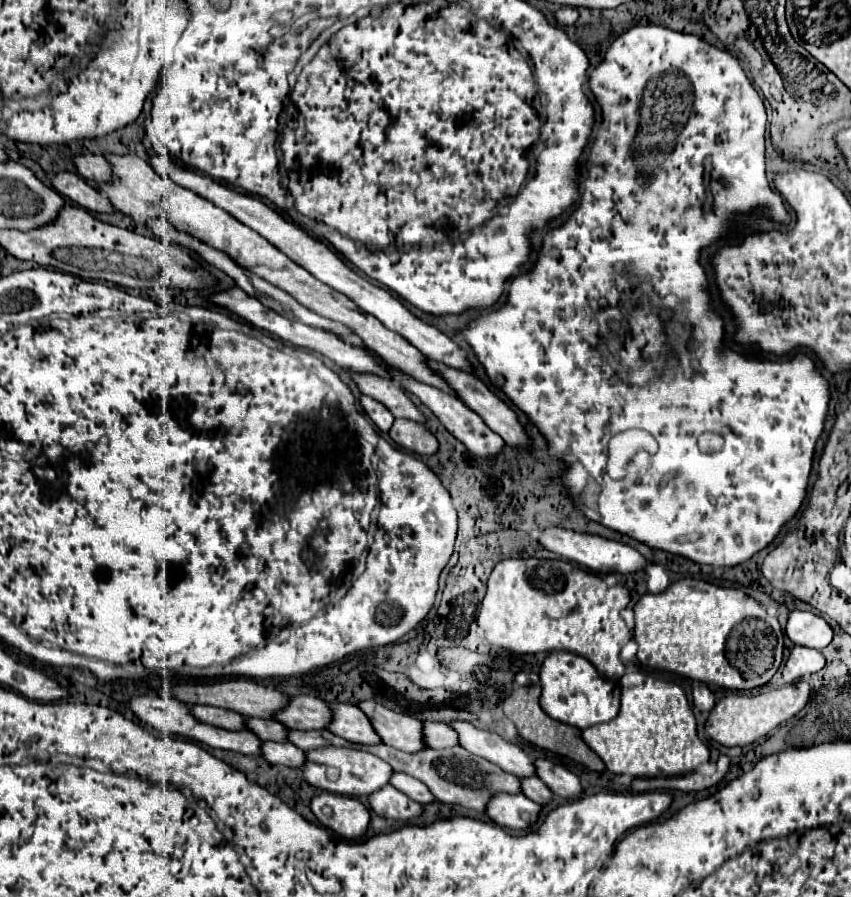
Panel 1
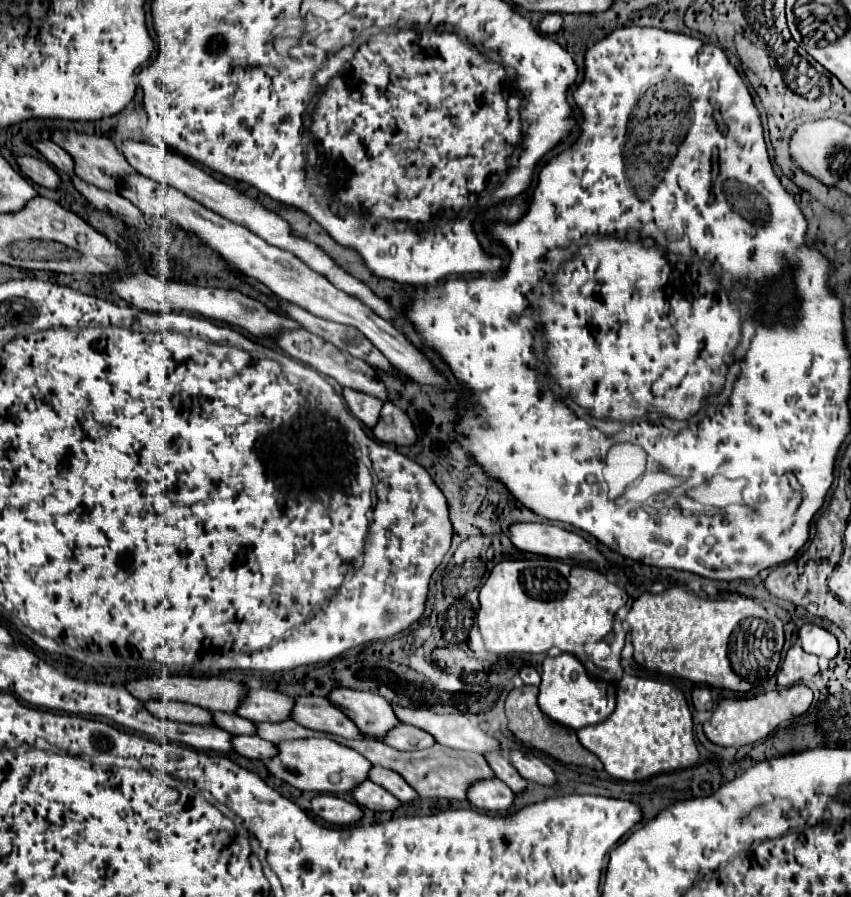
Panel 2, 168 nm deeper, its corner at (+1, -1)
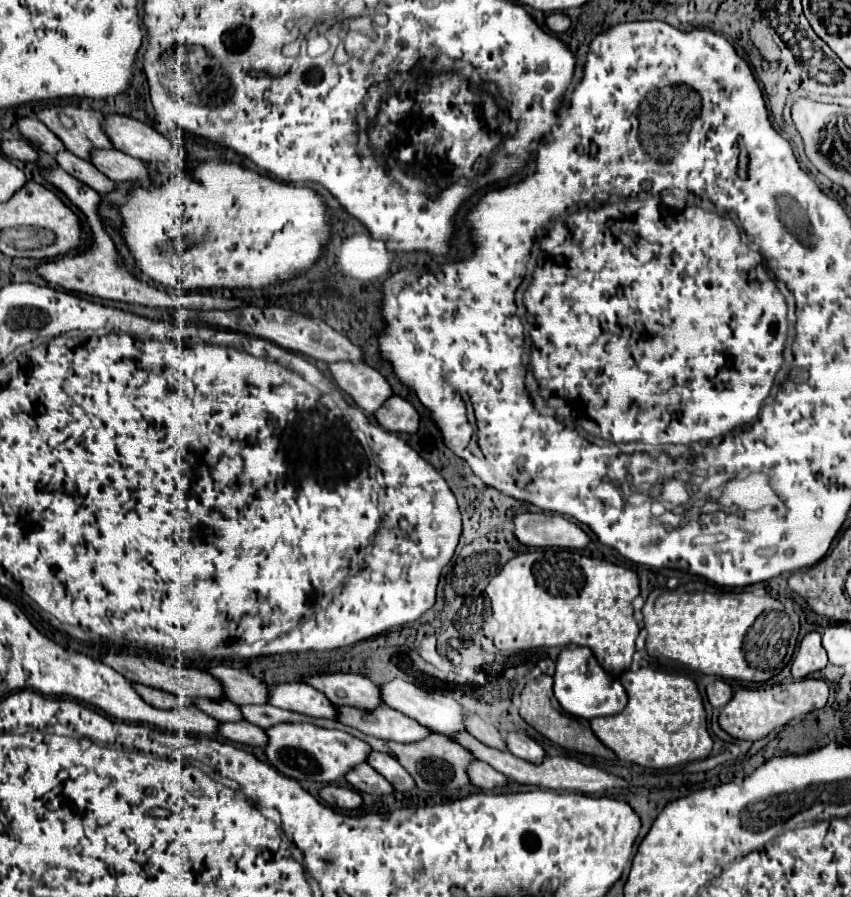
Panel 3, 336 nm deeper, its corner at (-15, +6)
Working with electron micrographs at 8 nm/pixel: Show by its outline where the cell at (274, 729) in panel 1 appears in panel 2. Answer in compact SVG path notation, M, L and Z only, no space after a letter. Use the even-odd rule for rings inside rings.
M214 715L216 725L224 727L232 735L256 735L256 723L240 715Z

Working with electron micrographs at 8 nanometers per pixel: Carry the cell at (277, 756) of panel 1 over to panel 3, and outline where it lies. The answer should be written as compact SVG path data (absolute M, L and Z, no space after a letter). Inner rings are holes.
M246 720L220 722L218 724L218 734L226 740L240 742L240 744L250 744L250 746L264 746L266 738L268 738L268 736L264 736L264 730L260 730L258 726L254 726Z

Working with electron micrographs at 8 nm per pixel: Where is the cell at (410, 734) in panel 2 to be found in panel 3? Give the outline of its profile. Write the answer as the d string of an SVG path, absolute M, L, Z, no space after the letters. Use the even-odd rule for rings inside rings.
M336 704L334 708L336 708L338 722L352 726L374 738L394 740L394 742L416 742L430 734L428 728L424 728L422 724L416 724L416 720L388 706L378 706L374 710L360 710L360 708Z

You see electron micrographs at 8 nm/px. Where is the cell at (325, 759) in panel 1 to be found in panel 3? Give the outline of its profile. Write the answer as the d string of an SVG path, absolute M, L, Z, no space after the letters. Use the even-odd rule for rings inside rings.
M282 722L272 728L266 728L264 732L268 736L268 742L264 748L268 762L280 774L294 778L294 780L312 780L312 782L322 782L322 784L340 782L350 768L366 762L366 756L370 752L368 744L364 744L362 740L342 730L328 730L328 728L308 724L308 722L300 722L300 724Z

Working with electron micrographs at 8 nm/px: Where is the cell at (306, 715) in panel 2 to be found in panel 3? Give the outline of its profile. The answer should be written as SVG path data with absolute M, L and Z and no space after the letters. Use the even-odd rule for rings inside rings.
M304 682L276 684L268 690L268 704L316 718L334 718L332 702Z

